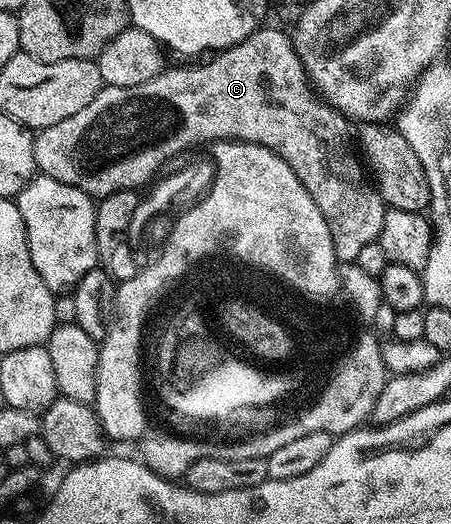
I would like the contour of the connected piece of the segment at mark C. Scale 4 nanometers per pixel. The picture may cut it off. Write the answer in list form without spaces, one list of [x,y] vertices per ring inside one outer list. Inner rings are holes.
[[[264,25],[245,37],[245,41],[218,52],[216,60],[209,65],[195,63],[191,67],[175,67],[172,71],[164,69],[153,81],[136,87],[104,85],[81,113],[73,113],[73,117],[65,117],[65,121],[44,127],[35,135],[35,166],[38,174],[73,185],[101,200],[114,191],[139,191],[148,182],[147,187],[170,159],[177,158],[190,147],[199,147],[202,143],[214,145],[220,141],[256,143],[281,156],[285,165],[297,173],[301,185],[305,185],[309,197],[313,197],[329,225],[336,259],[340,263],[353,263],[361,248],[378,240],[388,208],[357,154],[350,126],[347,116],[315,94],[295,52],[292,36]]]

